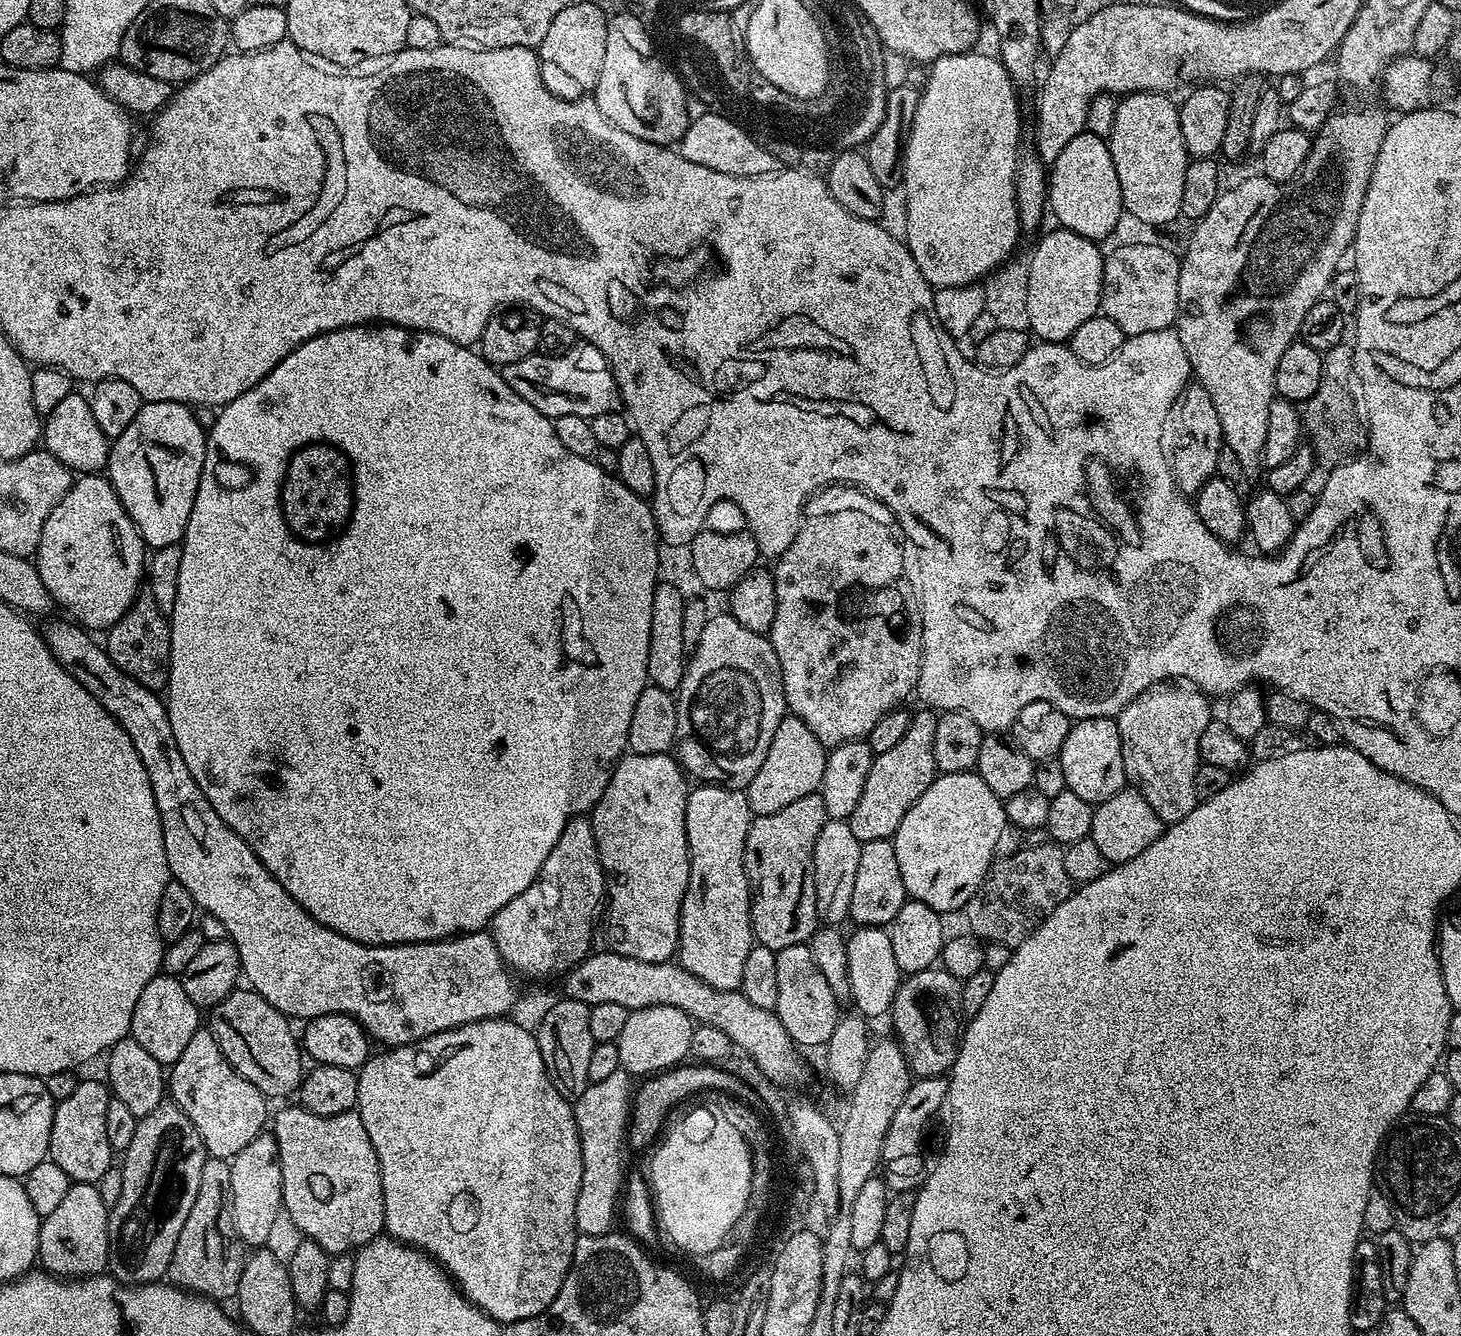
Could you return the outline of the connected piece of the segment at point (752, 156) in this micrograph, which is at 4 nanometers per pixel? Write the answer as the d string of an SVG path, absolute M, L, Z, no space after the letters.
M704 110L700 117L693 119L684 136L678 142L678 151L686 162L706 166L706 170L718 170L718 174L731 176L771 176L781 171L781 162L766 150L756 137L736 123L735 119L719 112Z

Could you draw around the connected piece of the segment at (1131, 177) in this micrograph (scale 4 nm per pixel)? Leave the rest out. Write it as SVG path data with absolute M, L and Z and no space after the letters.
M1162 92L1127 93L1116 105L1114 130L1106 137L1122 190L1124 212L1144 224L1168 224L1180 216L1182 182L1186 179L1186 166L1190 157L1182 142L1180 109L1177 101L1172 101L1170 97Z

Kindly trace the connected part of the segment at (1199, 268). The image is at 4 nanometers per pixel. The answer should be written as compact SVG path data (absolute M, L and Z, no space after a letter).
M1379 103L1364 104L1361 108L1348 108L1345 112L1336 110L1329 115L1326 123L1315 133L1312 141L1312 149L1308 152L1308 162L1304 165L1299 176L1295 180L1279 184L1263 174L1252 176L1241 184L1236 184L1232 189L1221 191L1220 197L1206 210L1206 214L1200 220L1195 221L1192 237L1188 240L1184 252L1180 256L1180 273L1178 274L1178 314L1174 325L1178 338L1182 338L1182 346L1186 346L1186 358L1190 358L1193 377L1212 395L1214 410L1218 410L1218 422L1222 422L1222 434L1224 446L1234 450L1238 457L1238 466L1242 466L1245 477L1261 475L1264 451L1266 450L1266 430L1270 425L1266 422L1270 418L1270 406L1276 396L1276 371L1278 370L1278 358L1290 346L1292 341L1300 335L1300 327L1307 311L1329 291L1332 280L1338 269L1344 263L1344 255L1349 255L1356 239L1356 227L1362 210L1362 202L1366 198L1368 183L1372 177L1372 168L1378 158L1378 150L1382 146L1382 140L1388 133L1390 116Z

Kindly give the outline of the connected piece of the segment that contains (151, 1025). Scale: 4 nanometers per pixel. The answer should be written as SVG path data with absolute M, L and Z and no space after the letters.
M161 974L150 981L146 990L142 990L142 998L138 998L138 1006L134 1006L130 1034L152 1057L158 1058L160 1064L170 1066L178 1054L186 1050L190 1038L194 1038L201 1024L201 1009L186 998L186 990L179 979L172 974Z

